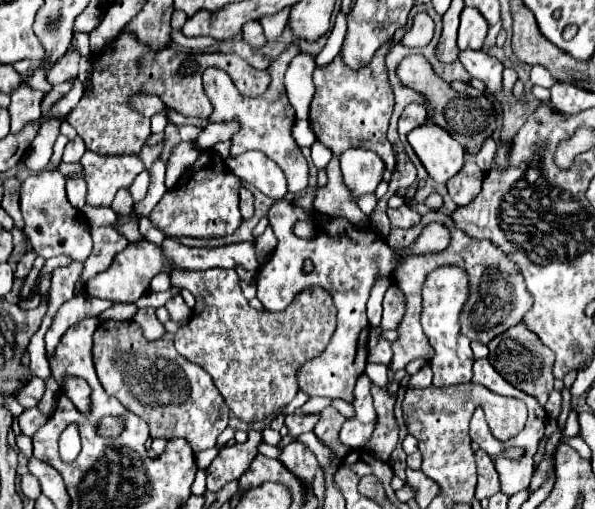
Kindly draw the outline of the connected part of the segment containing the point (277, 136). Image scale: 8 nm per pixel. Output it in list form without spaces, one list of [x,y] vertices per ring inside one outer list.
[[[289,44],[287,50],[271,62],[271,66],[267,68],[267,72],[271,74],[271,84],[259,98],[243,98],[235,90],[231,76],[219,68],[207,68],[203,72],[205,94],[209,96],[213,104],[213,114],[209,116],[209,122],[237,122],[239,124],[239,132],[233,134],[231,138],[231,154],[237,156],[247,150],[261,150],[263,154],[267,154],[267,158],[277,162],[277,166],[285,172],[287,190],[291,194],[303,192],[307,188],[307,160],[303,158],[301,148],[291,136],[291,130],[295,124],[295,110],[291,110],[289,100],[283,90],[283,74],[291,58],[295,58],[295,54],[299,54],[297,44]]]

